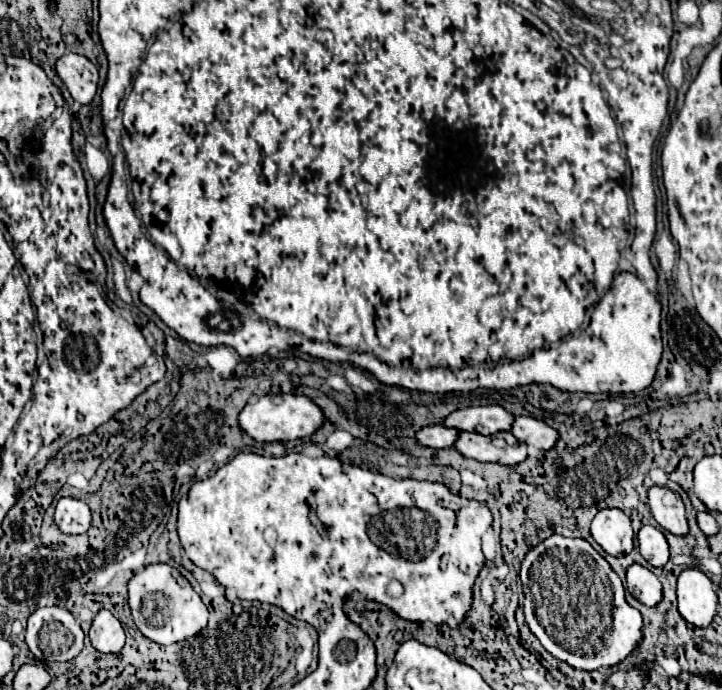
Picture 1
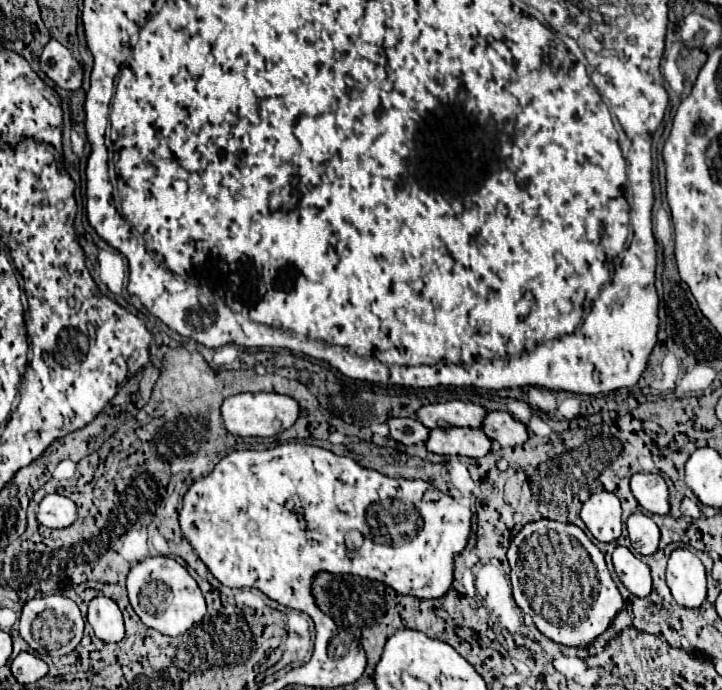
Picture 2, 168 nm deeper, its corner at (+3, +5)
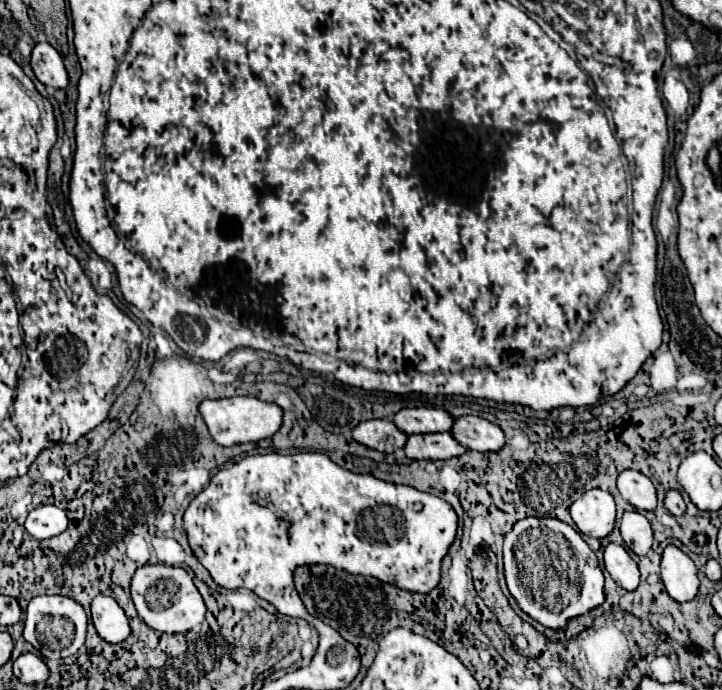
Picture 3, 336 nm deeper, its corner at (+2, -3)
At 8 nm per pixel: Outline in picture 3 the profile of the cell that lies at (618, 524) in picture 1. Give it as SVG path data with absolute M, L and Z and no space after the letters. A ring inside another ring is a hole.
M585 491L583 497L569 507L569 513L577 529L595 539L609 535L615 525L615 501L609 491Z

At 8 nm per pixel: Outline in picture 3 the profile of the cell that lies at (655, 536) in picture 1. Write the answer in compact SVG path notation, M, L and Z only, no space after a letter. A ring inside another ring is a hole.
M625 511L621 517L621 525L619 525L621 537L625 541L625 545L639 557L647 555L651 551L651 543L653 543L653 533L651 533L651 525L647 521L647 517L639 511Z

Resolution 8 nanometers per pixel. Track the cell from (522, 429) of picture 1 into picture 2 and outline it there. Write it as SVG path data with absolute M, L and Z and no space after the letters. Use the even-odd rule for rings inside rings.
M490 411L486 415L482 431L486 431L486 435L490 435L490 439L494 439L502 447L516 447L528 441L526 425L516 421L506 411Z

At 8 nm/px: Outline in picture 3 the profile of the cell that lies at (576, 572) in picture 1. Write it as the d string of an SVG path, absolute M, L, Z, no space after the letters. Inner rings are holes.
M519 519L505 535L503 561L511 595L529 617L545 627L561 629L571 617L591 611L605 599L603 573L595 553L571 525L559 519Z

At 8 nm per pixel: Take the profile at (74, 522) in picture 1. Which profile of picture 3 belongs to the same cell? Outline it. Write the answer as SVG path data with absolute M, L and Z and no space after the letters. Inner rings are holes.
M39 505L27 515L25 529L31 537L41 541L41 539L49 539L63 533L67 529L67 523L69 519L63 509L55 505Z

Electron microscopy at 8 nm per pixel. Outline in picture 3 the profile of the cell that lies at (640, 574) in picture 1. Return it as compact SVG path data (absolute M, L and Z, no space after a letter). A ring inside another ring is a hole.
M609 543L605 547L603 561L605 561L605 569L609 571L609 575L613 577L613 581L619 587L623 587L627 591L637 589L639 569L637 569L637 563L631 559L631 555L625 551L625 547Z

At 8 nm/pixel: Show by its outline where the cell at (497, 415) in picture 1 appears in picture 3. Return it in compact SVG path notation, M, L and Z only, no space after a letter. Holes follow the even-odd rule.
M415 407L415 409L401 409L393 415L393 423L399 431L413 435L413 433L441 433L451 431L453 417L443 409L427 409L427 407Z

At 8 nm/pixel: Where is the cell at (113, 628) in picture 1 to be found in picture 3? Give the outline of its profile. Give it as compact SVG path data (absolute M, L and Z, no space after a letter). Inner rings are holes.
M97 595L91 601L91 619L99 637L107 643L121 643L131 633L129 621L113 597Z

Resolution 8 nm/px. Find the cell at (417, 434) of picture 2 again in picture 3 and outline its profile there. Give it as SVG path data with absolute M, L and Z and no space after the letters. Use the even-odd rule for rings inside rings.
M369 419L369 421L361 421L357 427L351 429L351 437L353 441L381 451L381 453L389 453L395 449L401 449L403 443L407 441L407 435L403 435L403 431L399 431L391 419Z

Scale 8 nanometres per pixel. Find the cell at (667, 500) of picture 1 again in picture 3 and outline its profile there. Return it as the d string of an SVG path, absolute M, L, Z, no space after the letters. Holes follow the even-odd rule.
M625 469L617 477L617 489L625 501L639 511L653 511L657 505L657 493L653 483L635 469Z

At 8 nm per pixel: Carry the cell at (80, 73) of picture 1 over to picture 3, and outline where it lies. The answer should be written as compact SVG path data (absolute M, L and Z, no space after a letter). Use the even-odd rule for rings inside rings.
M41 41L33 47L31 69L33 69L35 77L47 87L65 89L69 85L69 77L67 77L63 59L47 41Z

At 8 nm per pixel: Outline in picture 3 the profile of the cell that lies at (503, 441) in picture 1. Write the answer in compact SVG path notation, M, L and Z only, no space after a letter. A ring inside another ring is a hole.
M451 433L409 435L403 449L409 459L451 459L465 453L465 447L455 443Z

